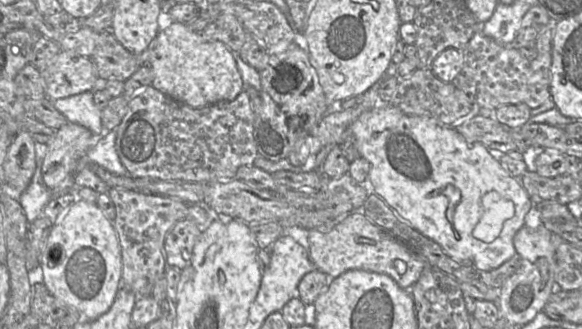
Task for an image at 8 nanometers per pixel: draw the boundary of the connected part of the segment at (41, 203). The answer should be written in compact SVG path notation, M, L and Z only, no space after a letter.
M35 142L35 160L36 160L36 170L32 177L31 183L27 187L27 189L20 195L20 204L23 207L23 211L25 213L26 219L28 221L28 230L29 225L31 225L44 211L44 208L48 204L48 202L55 196L50 190L48 190L42 180L42 164L47 152L47 145L39 142Z

